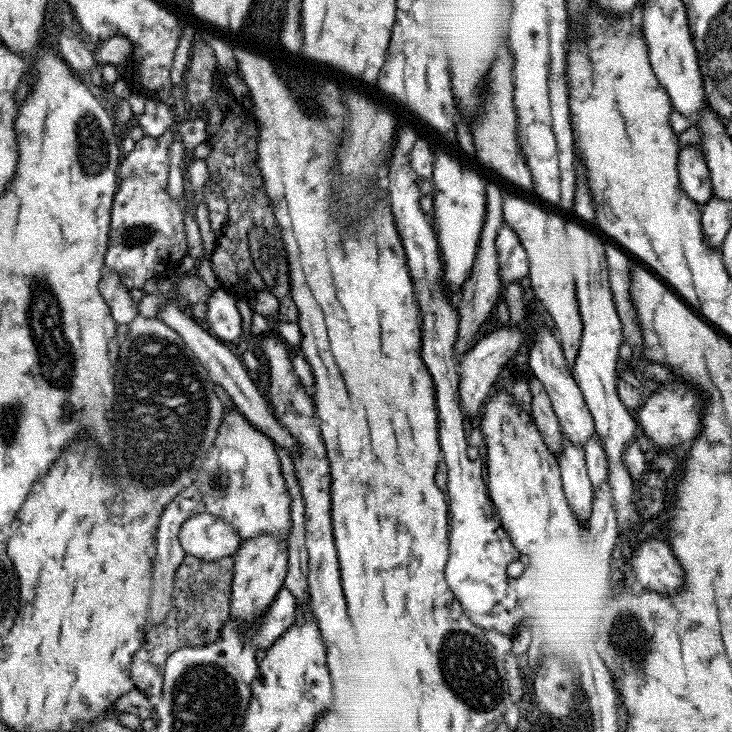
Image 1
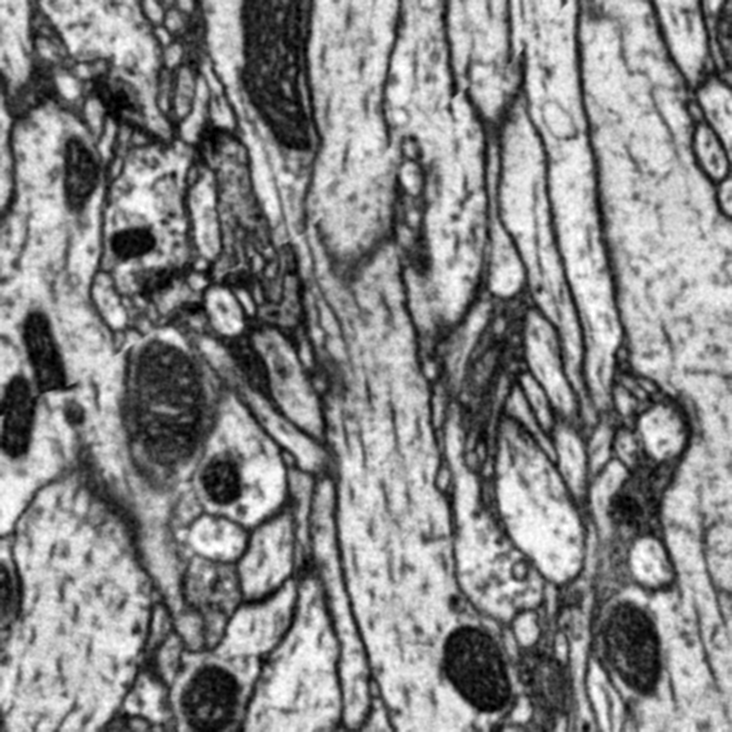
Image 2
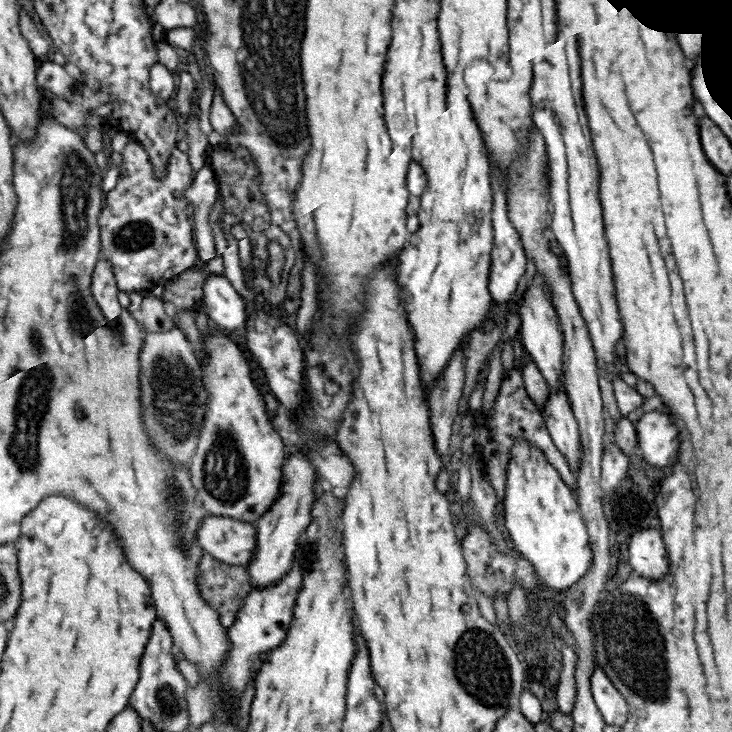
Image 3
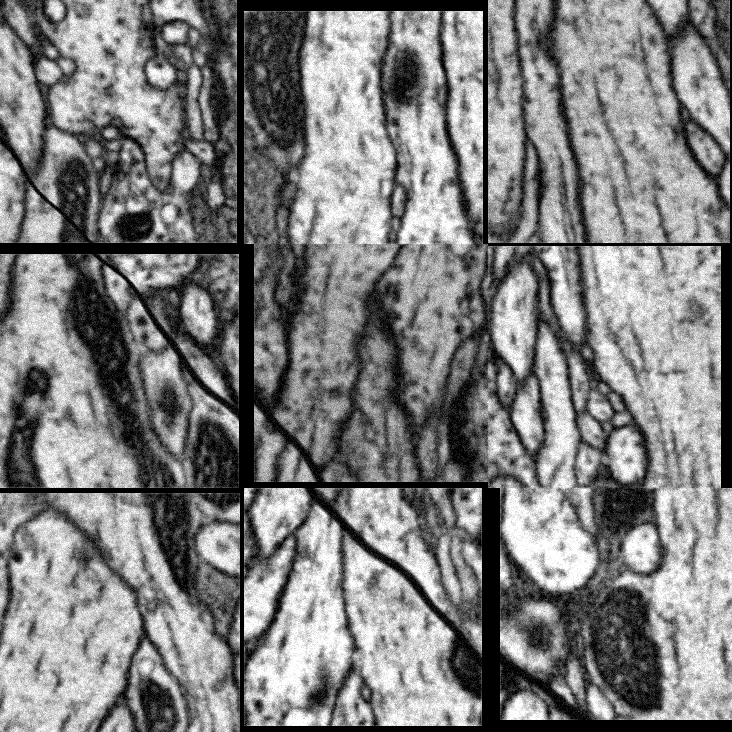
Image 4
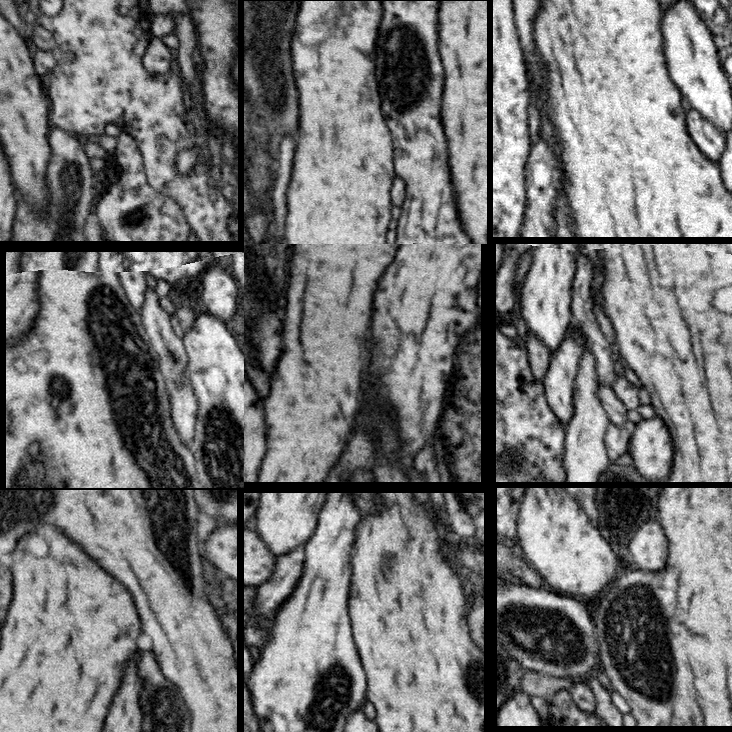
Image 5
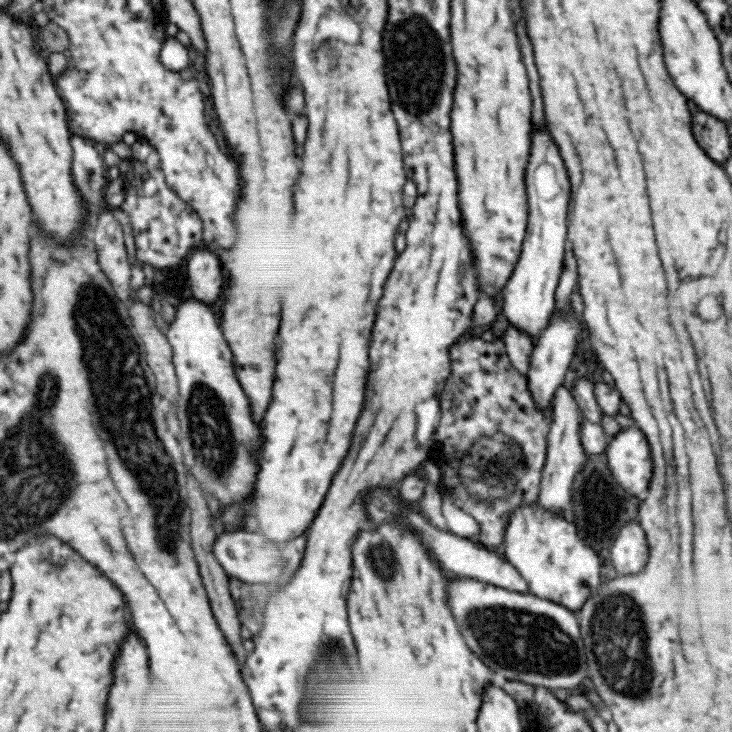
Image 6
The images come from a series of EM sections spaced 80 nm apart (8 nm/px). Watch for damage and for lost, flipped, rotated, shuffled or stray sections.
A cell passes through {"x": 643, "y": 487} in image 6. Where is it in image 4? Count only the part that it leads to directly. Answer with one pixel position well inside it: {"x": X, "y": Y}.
{"x": 625, "y": 448}

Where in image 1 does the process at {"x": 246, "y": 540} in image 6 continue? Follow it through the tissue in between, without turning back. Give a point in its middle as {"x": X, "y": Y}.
{"x": 206, "y": 536}

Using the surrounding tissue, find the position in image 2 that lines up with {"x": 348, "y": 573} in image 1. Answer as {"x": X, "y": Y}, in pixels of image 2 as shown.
{"x": 352, "y": 571}

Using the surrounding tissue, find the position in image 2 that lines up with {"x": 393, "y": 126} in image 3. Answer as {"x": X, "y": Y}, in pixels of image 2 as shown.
{"x": 397, "y": 125}

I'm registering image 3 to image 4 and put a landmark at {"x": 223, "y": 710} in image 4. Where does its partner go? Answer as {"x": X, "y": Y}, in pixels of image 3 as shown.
{"x": 234, "y": 703}

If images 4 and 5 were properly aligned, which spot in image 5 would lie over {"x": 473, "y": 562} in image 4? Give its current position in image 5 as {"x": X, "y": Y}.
{"x": 505, "y": 554}

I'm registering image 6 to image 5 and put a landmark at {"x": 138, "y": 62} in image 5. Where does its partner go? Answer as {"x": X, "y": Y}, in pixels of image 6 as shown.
{"x": 154, "y": 65}

